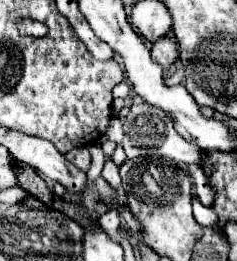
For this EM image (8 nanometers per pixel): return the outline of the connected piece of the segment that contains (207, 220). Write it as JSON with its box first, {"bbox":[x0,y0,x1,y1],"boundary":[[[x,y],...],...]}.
{"bbox":[192,197,218,229],"boundary":[[[194,197],[194,201],[192,201],[192,205],[194,205],[194,219],[202,225],[202,227],[212,227],[212,229],[216,229],[218,227],[218,215],[212,211],[212,209],[208,209],[208,207],[204,207],[202,203],[200,203],[200,199],[198,197]]]}

